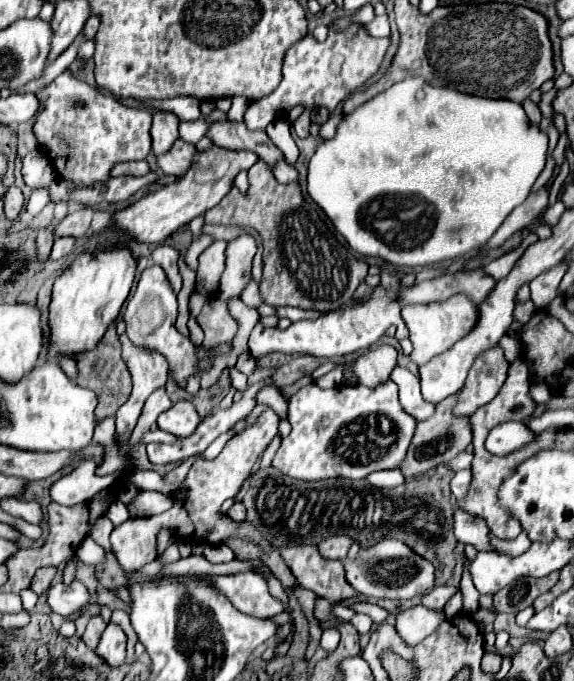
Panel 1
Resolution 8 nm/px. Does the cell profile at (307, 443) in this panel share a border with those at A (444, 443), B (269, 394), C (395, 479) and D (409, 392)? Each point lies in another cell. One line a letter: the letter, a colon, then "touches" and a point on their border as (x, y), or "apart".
A: touches (408, 445)
B: touches (287, 410)
C: touches (380, 470)
D: touches (399, 401)

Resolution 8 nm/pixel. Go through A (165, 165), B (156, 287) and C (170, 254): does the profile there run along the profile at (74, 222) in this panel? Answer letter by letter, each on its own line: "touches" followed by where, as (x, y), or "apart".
A: apart
B: apart
C: apart

